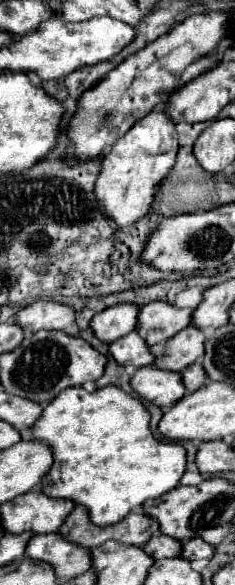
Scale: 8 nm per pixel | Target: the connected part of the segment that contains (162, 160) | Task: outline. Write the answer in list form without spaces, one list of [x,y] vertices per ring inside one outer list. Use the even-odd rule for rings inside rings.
[[[166,109],[150,111],[144,119],[136,121],[134,127],[118,139],[118,145],[102,163],[102,173],[96,181],[96,199],[104,205],[104,215],[114,221],[116,227],[128,227],[142,219],[156,195],[160,181],[174,167],[178,151],[176,123],[170,121]]]

